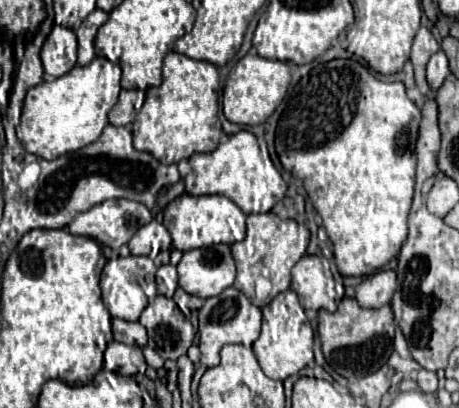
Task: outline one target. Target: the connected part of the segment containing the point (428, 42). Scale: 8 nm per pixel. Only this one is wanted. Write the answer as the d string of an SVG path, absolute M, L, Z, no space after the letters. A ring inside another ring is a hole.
M420 28L416 38L414 38L414 46L412 46L412 54L410 54L410 60L414 64L414 72L416 72L416 84L418 84L418 90L426 96L426 98L434 98L434 92L430 90L430 86L426 84L426 76L424 76L424 70L426 70L426 64L428 64L428 58L432 54L440 50L440 44L434 40L434 36L428 32L428 28Z

